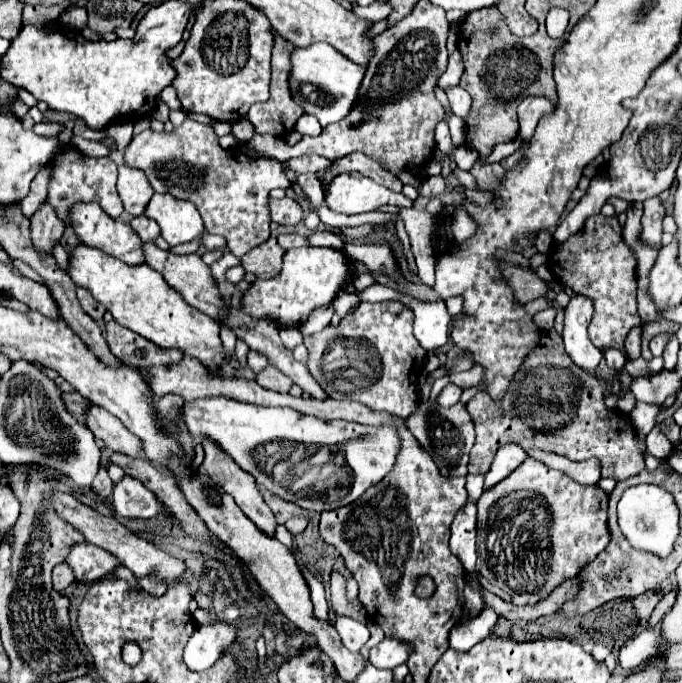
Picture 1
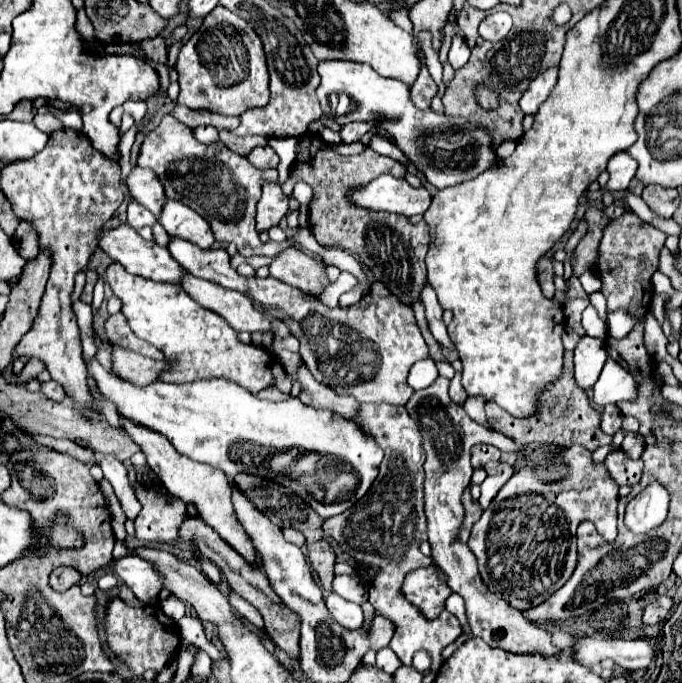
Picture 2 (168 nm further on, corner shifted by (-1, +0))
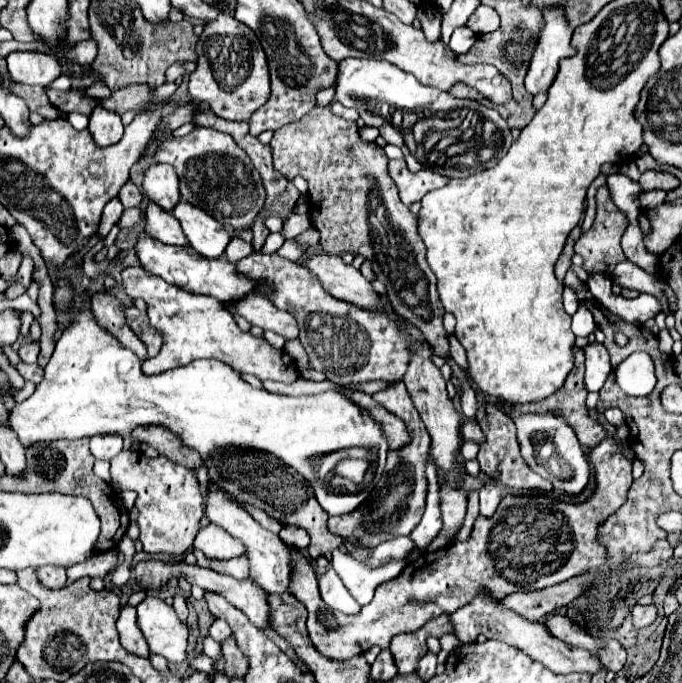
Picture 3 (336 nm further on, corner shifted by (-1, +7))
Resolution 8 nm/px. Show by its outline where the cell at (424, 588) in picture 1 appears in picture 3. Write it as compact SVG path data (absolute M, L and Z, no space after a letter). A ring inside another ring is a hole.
M603 439L597 447L591 449L591 463L595 465L595 481L597 487L593 495L585 503L563 503L553 501L547 495L539 497L513 497L507 495L501 499L495 515L491 519L477 517L473 523L471 537L463 543L453 543L449 547L443 547L441 551L429 551L415 559L415 563L409 563L401 577L381 583L375 589L375 597L371 603L361 607L357 615L345 615L339 611L333 611L325 607L319 591L317 591L317 577L313 571L313 565L301 555L301 551L291 549L293 553L293 577L291 577L291 593L307 607L307 631L311 635L313 645L317 651L329 659L351 659L355 655L361 655L369 651L373 645L379 645L381 649L387 649L391 639L399 633L411 633L421 629L427 619L435 619L439 615L451 615L465 603L469 603L475 595L489 595L491 599L503 599L517 591L531 591L531 589L545 589L557 583L563 583L567 579L573 579L577 575L585 575L601 565L607 563L607 549L603 543L597 541L601 523L613 515L625 501L627 491L633 483L631 477L631 463L623 459L625 445L617 445L613 439Z

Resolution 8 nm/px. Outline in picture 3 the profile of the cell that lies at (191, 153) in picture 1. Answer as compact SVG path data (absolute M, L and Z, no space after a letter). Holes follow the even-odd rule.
M197 127L193 133L175 139L165 137L155 153L159 163L175 167L181 179L181 199L201 207L229 229L249 229L265 205L265 187L247 153L233 141L231 135Z

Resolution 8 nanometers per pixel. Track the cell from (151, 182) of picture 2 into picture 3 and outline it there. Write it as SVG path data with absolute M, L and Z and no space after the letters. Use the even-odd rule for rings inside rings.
M157 163L147 169L143 189L149 201L157 203L165 211L171 211L179 203L179 179L167 163Z

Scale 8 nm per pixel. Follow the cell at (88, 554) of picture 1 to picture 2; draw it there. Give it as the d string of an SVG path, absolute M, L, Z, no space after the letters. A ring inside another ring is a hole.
M139 556L111 560L107 572L121 578L133 590L133 594L147 604L153 602L159 590L163 588L163 578L155 572L155 568L147 560L141 560Z

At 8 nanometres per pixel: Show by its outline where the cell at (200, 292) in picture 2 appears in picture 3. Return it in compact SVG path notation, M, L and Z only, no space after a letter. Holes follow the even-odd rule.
M259 293L247 295L241 303L231 303L229 311L243 315L251 325L279 333L287 341L299 337L299 327L297 327L297 321L293 319L293 315L277 309L267 297L263 297Z

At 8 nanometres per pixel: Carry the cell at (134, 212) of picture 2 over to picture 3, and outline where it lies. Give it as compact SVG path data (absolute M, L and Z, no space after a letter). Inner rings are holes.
M127 181L123 187L121 187L121 191L119 191L119 201L123 203L123 207L137 207L139 203L141 203L141 193L139 193L139 189L135 187L135 183L133 181Z

